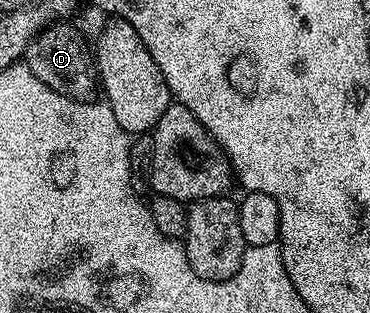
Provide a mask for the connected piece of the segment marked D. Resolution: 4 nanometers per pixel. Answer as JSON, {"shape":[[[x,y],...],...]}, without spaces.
{"shape":[[[50,23],[37,38],[25,48],[23,64],[47,87],[57,93],[63,93],[74,99],[89,99],[94,96],[93,88],[99,85],[94,58],[91,56],[91,45],[76,29],[73,23]]]}

